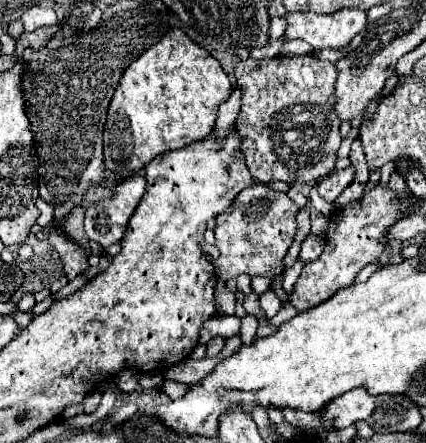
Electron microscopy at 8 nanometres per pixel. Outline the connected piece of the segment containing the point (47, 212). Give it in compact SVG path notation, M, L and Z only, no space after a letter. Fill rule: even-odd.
M41 198L36 200L35 205L40 211L40 216L37 219L37 223L39 223L40 226L45 227L52 220L54 209L50 206L50 204L46 204L46 202L44 202Z

